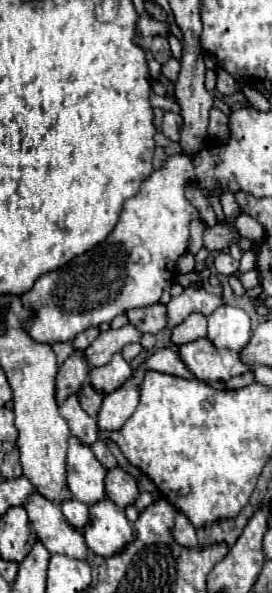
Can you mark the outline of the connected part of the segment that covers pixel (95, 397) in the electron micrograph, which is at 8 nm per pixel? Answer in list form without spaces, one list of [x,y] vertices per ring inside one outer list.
[[[90,383],[82,385],[82,387],[80,387],[80,391],[78,391],[80,407],[82,407],[88,415],[92,415],[92,417],[96,417],[96,415],[98,415],[100,405],[102,405],[102,399],[104,399],[104,395],[102,395],[102,393],[98,393],[98,391],[94,391],[94,387],[92,387]]]

